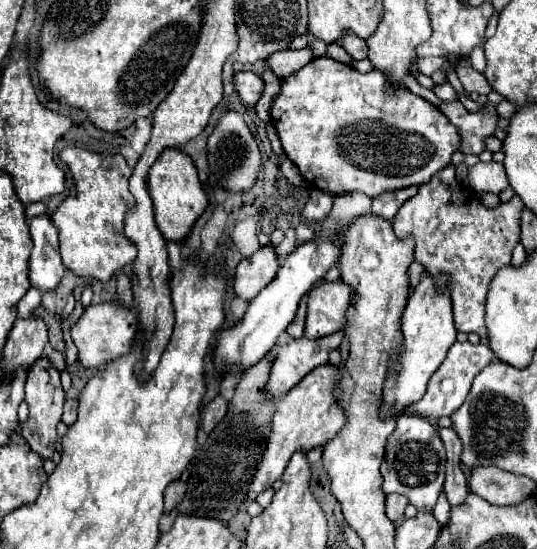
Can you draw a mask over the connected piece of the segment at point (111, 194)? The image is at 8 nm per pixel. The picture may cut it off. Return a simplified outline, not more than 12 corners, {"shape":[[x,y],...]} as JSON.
{"shape":[[65,147],[75,187],[57,207],[59,253],[109,281],[137,257],[123,155]]}

